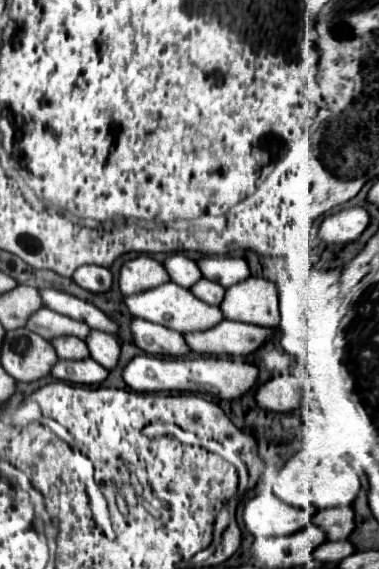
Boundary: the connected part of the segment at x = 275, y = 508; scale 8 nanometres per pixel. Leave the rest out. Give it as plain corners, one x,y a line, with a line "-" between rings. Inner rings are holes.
260,492
244,504
242,520
252,536
286,536
308,524
304,510
286,506
272,492

